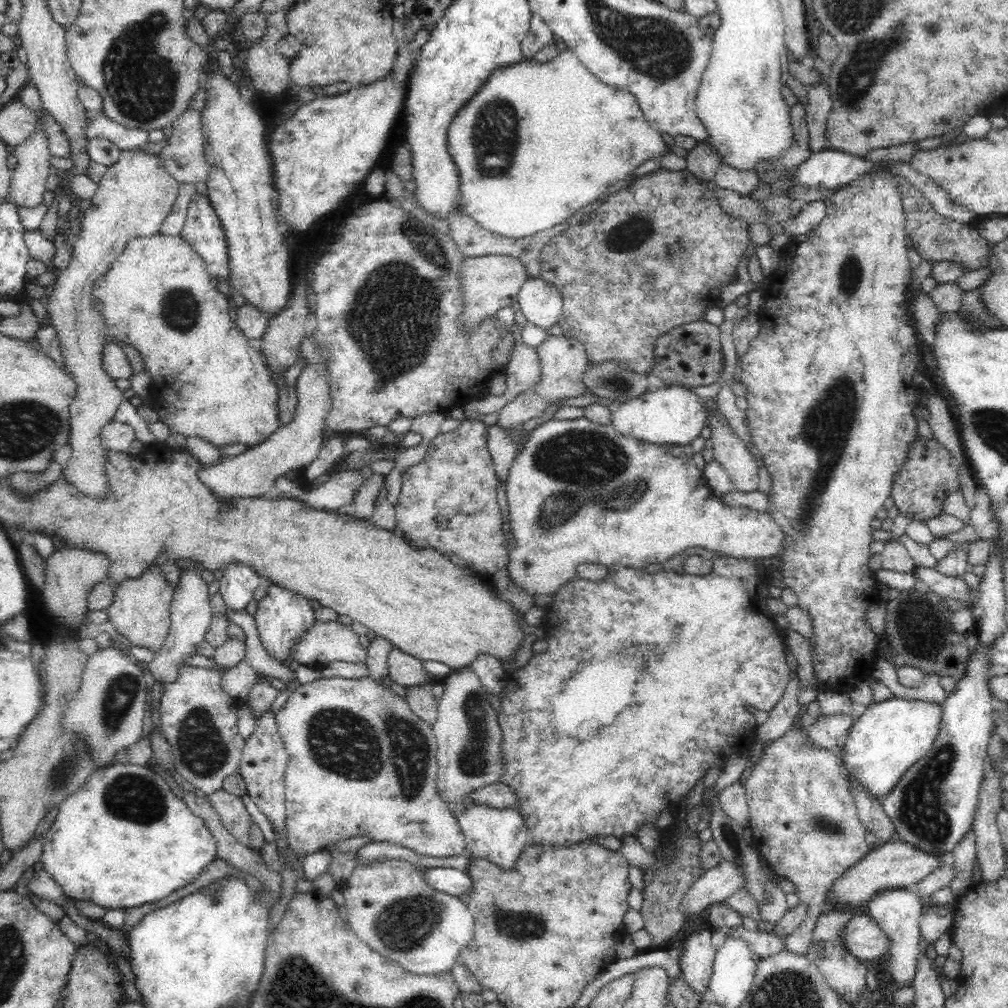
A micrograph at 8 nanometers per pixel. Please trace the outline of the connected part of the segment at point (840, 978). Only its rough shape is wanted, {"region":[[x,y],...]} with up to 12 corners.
{"region":[[849,911],[818,916],[806,957],[853,1007],[868,970],[844,945]]}

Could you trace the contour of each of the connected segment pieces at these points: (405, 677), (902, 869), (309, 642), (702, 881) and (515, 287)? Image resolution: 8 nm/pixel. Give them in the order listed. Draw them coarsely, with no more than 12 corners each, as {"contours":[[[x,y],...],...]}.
{"contours":[[[394,648],[389,678],[400,686],[429,682],[423,661]],[[906,841],[872,846],[832,884],[834,902],[862,906],[914,886],[942,856]],[[315,620],[292,646],[296,665],[365,664],[352,627]],[[721,858],[682,899],[682,910],[702,912],[746,891],[745,874]],[[504,255],[466,257],[461,326],[516,307],[527,268]]]}

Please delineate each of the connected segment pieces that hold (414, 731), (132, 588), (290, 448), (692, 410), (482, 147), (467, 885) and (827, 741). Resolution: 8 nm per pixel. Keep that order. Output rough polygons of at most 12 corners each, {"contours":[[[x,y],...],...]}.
{"contours":[[[369,676],[275,714],[286,832],[465,848],[433,725]],[[158,554],[112,590],[114,633],[157,653],[171,627],[174,586]],[[302,338],[290,424],[198,479],[224,504],[262,498],[320,453],[329,350]],[[680,385],[612,410],[620,435],[690,445],[707,426],[702,399]],[[574,51],[496,68],[446,146],[526,238],[668,150]],[[426,868],[428,887],[455,897],[472,888],[454,868]],[[821,715],[806,728],[812,746],[833,750],[851,715]]]}

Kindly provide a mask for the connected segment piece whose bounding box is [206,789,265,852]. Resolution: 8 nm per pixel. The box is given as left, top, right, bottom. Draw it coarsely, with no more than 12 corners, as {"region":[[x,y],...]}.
{"region":[[224,789],[206,796],[225,829],[259,852],[265,840],[242,799]]}

